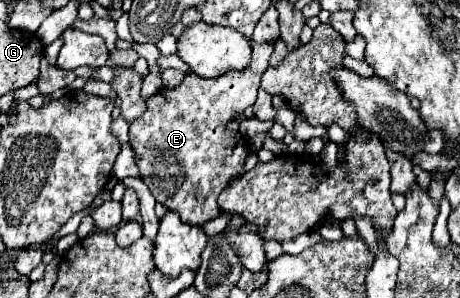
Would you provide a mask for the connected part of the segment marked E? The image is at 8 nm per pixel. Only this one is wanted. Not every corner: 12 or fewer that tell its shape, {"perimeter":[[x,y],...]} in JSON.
{"perimeter":[[274,43],[240,73],[186,75],[152,95],[130,145],[156,201],[184,223],[220,215],[248,145]]}

